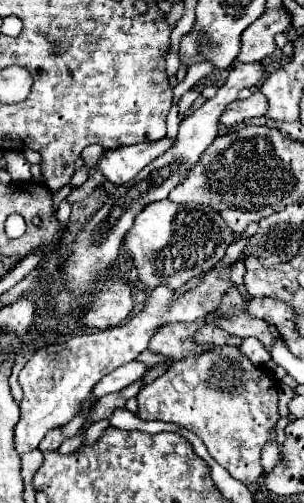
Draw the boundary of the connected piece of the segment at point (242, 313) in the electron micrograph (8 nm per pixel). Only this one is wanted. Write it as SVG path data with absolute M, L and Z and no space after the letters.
M231 285L221 307L217 309L219 313L223 313L221 319L215 319L213 325L223 327L225 331L229 331L231 335L237 337L255 337L259 339L267 351L271 351L271 345L281 339L281 333L273 327L267 325L261 319L251 319L245 307L245 297L239 293L237 285Z

